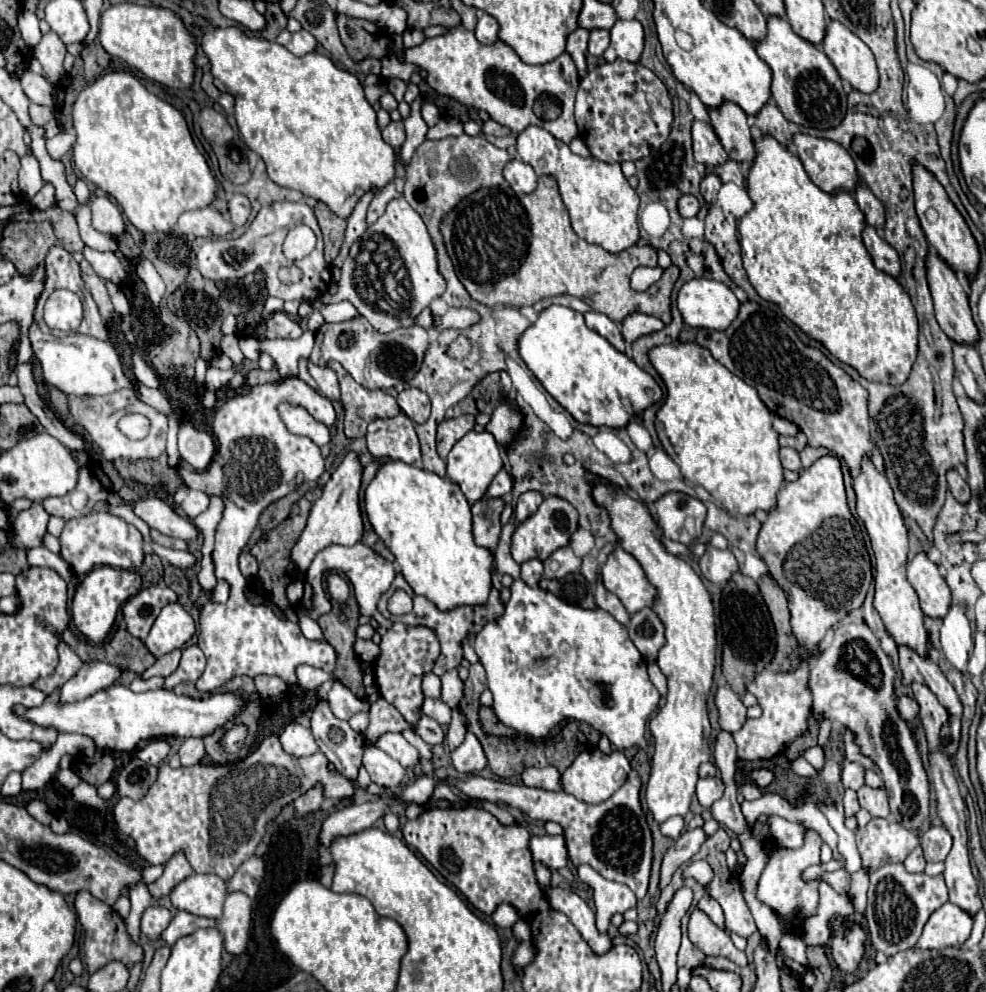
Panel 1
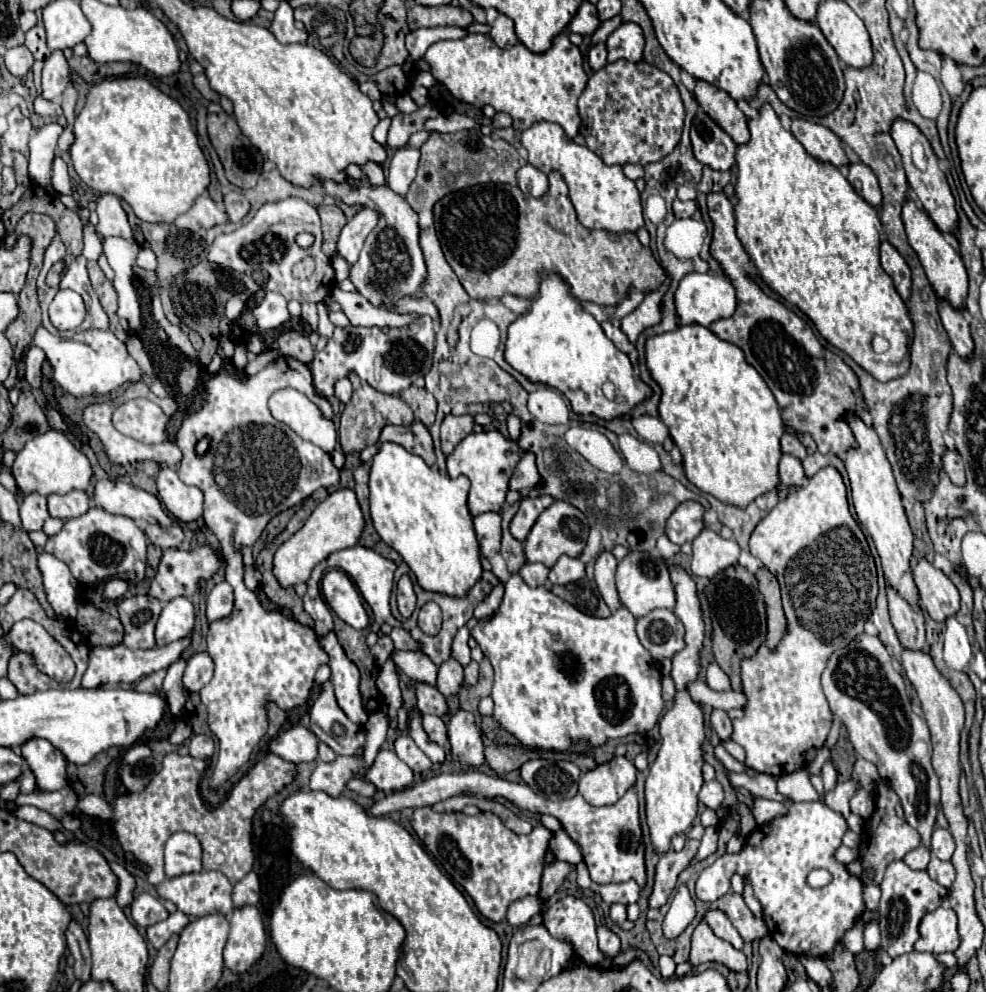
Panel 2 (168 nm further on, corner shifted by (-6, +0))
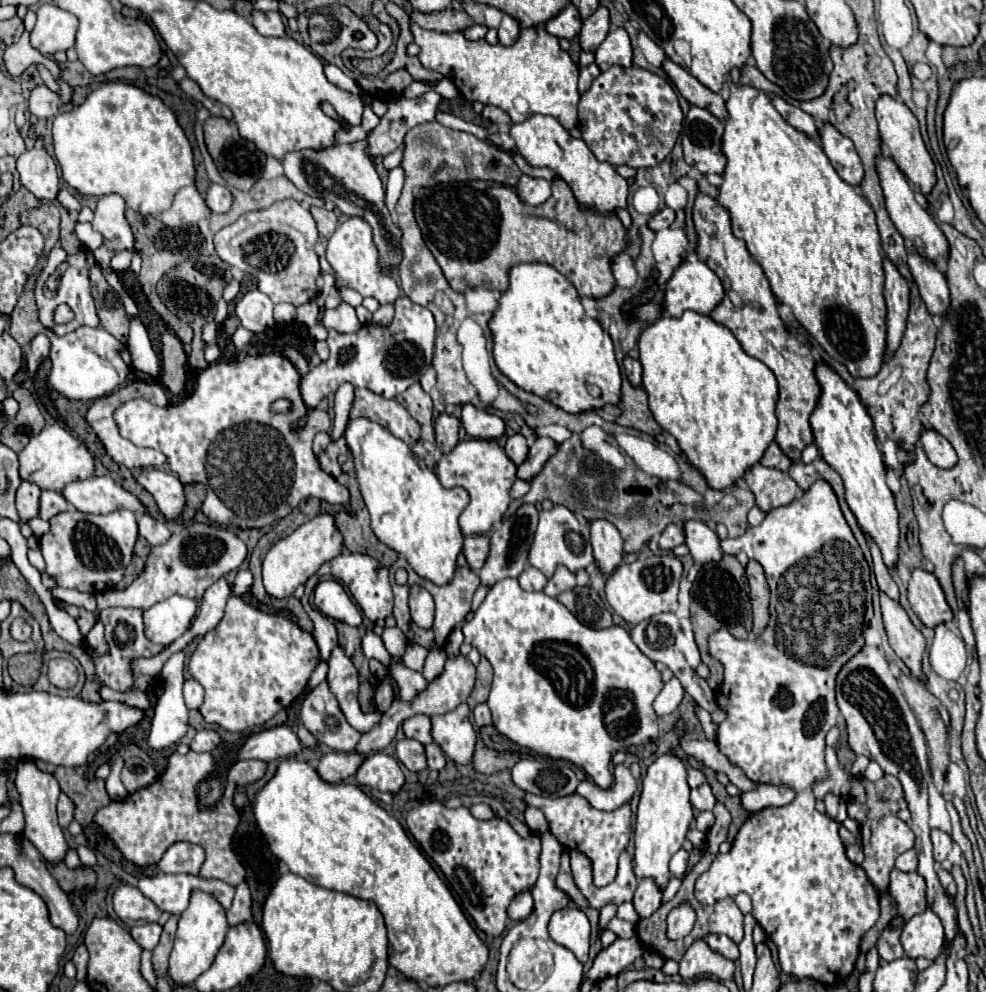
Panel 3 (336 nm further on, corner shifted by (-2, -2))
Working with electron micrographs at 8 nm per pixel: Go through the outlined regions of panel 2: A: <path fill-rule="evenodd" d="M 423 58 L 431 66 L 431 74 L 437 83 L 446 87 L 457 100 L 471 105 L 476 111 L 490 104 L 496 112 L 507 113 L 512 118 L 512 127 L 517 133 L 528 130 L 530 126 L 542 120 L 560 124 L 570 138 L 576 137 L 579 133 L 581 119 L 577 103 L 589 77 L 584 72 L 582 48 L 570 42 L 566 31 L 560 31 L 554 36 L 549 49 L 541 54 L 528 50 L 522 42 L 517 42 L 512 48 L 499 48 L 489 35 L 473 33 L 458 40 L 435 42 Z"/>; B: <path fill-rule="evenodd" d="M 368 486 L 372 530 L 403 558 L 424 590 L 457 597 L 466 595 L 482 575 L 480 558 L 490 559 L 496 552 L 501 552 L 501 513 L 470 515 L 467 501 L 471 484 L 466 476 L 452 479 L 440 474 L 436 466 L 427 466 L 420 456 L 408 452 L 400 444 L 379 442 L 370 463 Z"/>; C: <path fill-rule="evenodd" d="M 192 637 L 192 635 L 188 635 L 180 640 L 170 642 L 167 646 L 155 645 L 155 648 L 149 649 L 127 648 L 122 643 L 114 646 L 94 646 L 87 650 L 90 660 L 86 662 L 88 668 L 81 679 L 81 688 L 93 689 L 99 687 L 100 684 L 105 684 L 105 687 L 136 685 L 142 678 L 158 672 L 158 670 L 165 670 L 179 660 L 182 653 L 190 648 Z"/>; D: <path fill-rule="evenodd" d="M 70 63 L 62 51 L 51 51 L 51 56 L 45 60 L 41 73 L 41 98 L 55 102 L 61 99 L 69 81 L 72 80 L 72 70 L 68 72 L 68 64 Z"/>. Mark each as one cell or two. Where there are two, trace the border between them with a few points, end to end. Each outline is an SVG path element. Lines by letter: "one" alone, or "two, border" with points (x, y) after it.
A: one
B: two, border (473, 517), (472, 528), (481, 556)
C: one
D: one

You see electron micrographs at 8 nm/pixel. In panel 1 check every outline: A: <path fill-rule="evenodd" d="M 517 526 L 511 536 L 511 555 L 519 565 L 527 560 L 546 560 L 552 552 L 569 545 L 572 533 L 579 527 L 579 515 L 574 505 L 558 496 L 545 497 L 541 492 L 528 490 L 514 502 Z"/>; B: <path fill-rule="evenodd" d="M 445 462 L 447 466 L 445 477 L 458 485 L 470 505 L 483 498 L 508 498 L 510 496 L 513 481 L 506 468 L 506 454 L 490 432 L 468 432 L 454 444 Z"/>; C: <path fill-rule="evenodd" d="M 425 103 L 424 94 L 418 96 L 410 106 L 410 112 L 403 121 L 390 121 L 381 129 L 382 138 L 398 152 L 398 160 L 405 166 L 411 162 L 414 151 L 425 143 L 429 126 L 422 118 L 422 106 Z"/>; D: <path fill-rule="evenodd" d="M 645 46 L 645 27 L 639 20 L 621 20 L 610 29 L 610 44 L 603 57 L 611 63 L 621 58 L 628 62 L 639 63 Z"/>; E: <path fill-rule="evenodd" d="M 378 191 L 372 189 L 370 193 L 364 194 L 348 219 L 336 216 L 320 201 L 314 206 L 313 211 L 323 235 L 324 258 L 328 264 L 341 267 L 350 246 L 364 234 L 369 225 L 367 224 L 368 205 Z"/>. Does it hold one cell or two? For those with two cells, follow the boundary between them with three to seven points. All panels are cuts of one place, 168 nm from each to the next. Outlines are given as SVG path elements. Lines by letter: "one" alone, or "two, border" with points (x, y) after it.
A: two, border (545, 497), (532, 513), (517, 523)
B: two, border (505, 468), (503, 467), (486, 486), (484, 497)
C: two, border (403, 121), (405, 138), (398, 151)
D: one
E: two, border (347, 219), (343, 244), (333, 260), (333, 264)

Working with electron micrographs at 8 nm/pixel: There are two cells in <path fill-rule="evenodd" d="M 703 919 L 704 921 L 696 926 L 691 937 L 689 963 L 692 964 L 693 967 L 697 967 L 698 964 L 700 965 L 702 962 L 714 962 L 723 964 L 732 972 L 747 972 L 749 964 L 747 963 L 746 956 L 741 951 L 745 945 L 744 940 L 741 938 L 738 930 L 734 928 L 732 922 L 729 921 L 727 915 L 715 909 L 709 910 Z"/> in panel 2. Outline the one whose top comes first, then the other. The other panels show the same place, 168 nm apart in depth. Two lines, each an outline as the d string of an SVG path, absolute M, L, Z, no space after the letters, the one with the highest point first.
M718 909L709 910L703 919L717 938L728 942L736 950L742 950L742 947L745 945L744 940L741 938L738 930L734 928L732 922L729 921L726 914L721 913Z
M705 921L700 922L693 932L689 951L689 963L693 967L702 962L714 962L723 964L732 972L747 972L749 964L743 952L717 938Z

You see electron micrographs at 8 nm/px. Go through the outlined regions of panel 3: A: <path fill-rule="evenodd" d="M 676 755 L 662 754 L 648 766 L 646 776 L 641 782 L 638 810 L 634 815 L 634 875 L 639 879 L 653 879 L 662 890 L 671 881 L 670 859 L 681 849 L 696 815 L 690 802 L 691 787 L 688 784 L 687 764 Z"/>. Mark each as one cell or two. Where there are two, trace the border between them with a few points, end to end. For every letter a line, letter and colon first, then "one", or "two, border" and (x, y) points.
A: one

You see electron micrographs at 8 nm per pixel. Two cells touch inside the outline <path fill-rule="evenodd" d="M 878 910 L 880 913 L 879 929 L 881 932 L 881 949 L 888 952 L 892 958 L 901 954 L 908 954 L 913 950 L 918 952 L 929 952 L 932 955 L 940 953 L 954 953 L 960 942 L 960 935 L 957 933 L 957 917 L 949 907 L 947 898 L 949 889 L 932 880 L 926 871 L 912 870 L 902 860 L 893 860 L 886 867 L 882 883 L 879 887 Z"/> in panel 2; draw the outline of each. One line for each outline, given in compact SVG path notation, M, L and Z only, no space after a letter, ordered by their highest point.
M893 860L886 867L882 883L879 887L878 910L880 913L879 929L881 932L881 949L892 958L913 951L914 943L919 938L918 926L921 918L928 912L946 904L949 889L932 880L926 871L912 870L902 860Z
M948 903L940 905L921 918L918 933L920 936L913 948L918 952L929 952L932 955L954 953L960 942L960 935L957 933L957 917Z

